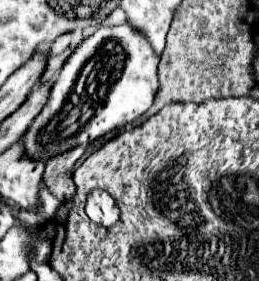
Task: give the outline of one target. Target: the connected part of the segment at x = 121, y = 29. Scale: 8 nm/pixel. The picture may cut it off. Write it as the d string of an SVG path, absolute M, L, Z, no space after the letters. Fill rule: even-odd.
M127 23L101 27L87 37L63 65L45 107L25 135L21 135L21 139L25 139L25 151L45 163L55 155L67 153L77 145L89 145L135 121L151 107L159 89L157 63L159 59L147 39Z

